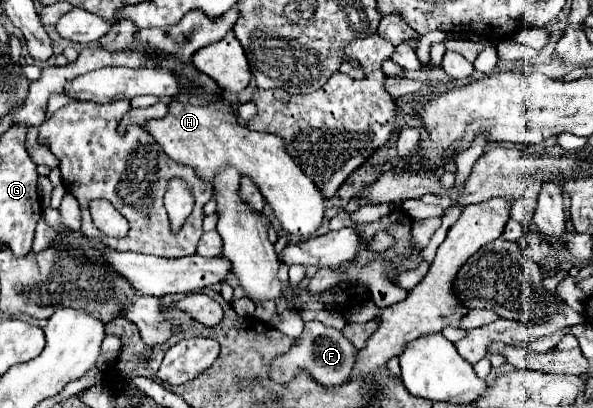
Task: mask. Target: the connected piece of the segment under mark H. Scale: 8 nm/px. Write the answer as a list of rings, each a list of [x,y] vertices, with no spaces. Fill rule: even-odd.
[[[170,57],[156,59],[152,63],[178,71],[182,87],[180,95],[168,103],[168,115],[146,123],[148,133],[158,141],[164,153],[174,161],[192,167],[196,175],[210,185],[214,185],[220,169],[238,169],[240,177],[248,177],[260,189],[264,201],[272,207],[280,227],[288,235],[312,237],[324,221],[324,197],[286,153],[282,139],[270,133],[252,133],[240,125],[236,113],[230,109],[230,101],[224,97],[224,91],[218,89],[210,77],[198,73],[192,63],[184,65]]]

